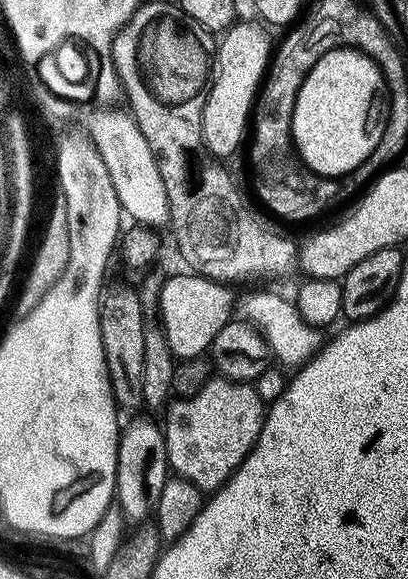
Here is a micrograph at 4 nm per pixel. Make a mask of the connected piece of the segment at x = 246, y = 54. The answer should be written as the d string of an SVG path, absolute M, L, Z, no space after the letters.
M239 20L221 34L216 45L216 72L210 82L210 94L206 96L202 116L202 144L205 152L210 152L207 154L218 159L232 156L238 144L241 141L243 144L258 90L270 64L272 41L270 45L266 38L267 30L261 24L258 25Z

